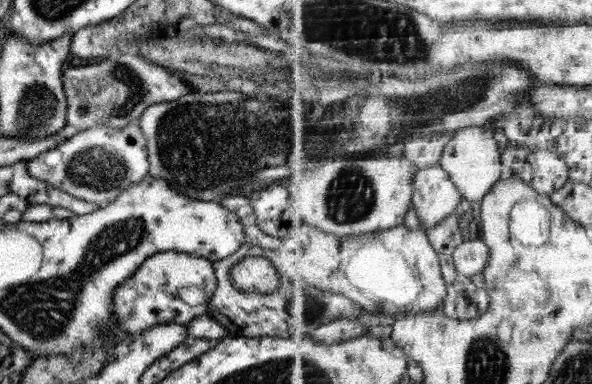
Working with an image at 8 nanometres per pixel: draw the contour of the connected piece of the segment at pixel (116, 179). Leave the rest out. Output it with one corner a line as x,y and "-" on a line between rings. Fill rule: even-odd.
127,124
118,128
94,126
78,131
56,146
37,154
33,159
29,159
27,173
51,187
67,192
74,198
93,202
102,207
114,200
122,190
141,181
148,172
148,165
145,138
140,127

